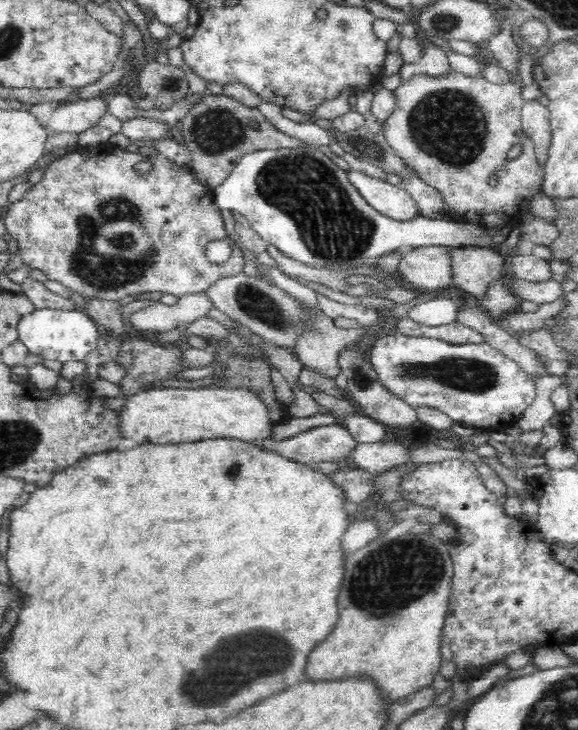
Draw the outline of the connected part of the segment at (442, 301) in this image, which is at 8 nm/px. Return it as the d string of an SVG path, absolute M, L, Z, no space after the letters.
M460 293L457 298L438 297L425 299L420 303L412 303L408 307L407 317L423 326L442 326L455 321L460 307L468 299Z

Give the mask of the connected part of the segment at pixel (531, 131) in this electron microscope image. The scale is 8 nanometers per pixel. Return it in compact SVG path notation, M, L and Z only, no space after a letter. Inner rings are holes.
M537 100L526 101L522 107L522 130L533 143L535 158L542 167L548 160L552 131L550 130L549 110Z

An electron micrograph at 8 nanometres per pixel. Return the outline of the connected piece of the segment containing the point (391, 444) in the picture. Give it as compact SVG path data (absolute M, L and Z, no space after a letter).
M383 441L377 443L358 443L352 452L354 463L358 468L380 473L396 468L410 460L410 448L401 441Z

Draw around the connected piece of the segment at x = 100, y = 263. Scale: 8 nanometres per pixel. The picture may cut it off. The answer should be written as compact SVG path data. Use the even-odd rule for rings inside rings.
M116 147L110 150L110 152L101 150L97 156L90 153L80 154L77 151L62 155L59 159L49 163L45 168L45 173L41 180L30 187L20 200L14 202L9 207L7 215L3 220L6 232L18 243L19 248L17 253L22 257L24 265L28 264L32 269L42 271L48 277L48 280L61 282L72 290L74 294L81 294L86 298L98 299L100 301L127 301L144 292L162 292L178 297L200 294L200 292L210 290L210 288L222 279L243 274L244 262L246 262L244 252L232 240L228 242L232 252L226 262L214 264L206 259L204 252L206 252L206 246L210 242L226 240L228 238L228 232L226 232L220 208L215 204L214 197L212 196L212 189L208 188L206 184L202 184L188 166L176 165L174 161L164 157L160 153L145 157L140 155L140 153L132 153ZM146 158L151 162L152 168L147 173L139 174L136 171L136 164Z

